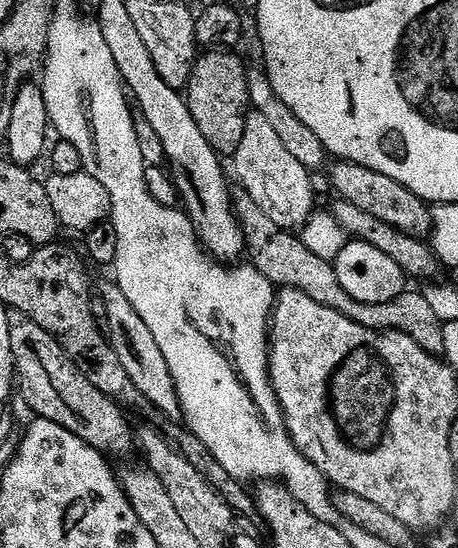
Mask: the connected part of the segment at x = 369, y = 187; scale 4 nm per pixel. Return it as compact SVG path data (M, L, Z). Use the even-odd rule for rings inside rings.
M335 160L333 164L330 169L330 185L338 192L337 196L341 200L352 203L352 207L360 207L360 211L366 211L373 218L380 219L380 223L386 223L404 235L429 238L434 227L430 219L431 206L408 191L408 187L396 183L396 179L388 179L388 175L380 175L380 171L360 167L351 161Z

